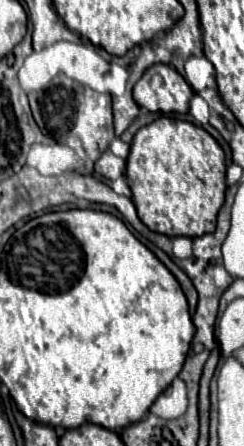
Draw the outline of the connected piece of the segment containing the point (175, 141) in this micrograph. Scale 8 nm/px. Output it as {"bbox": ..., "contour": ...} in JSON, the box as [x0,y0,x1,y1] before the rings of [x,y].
{"bbox":[126,117,226,237],"contour":[[[160,117],[134,135],[126,159],[126,181],[132,189],[138,215],[150,231],[168,237],[214,233],[216,215],[226,191],[224,151],[202,127],[182,119]]]}

